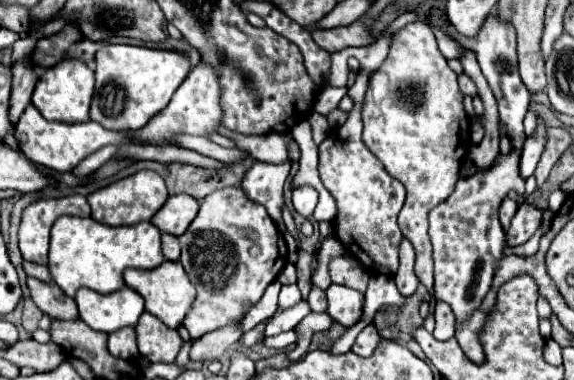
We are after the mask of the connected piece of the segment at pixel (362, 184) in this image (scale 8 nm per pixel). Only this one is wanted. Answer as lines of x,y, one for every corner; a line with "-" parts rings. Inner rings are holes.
382,33
374,45
364,47
362,51
354,51
352,57
360,61
360,71
348,93
356,95
356,103
348,113
348,121
334,131
336,139
324,139
320,145
320,177
338,203
334,231
348,253
352,253
366,269
382,275
394,275
399,268
402,233
398,229
396,217
404,205
406,191
404,185
400,185
400,181
390,177
384,165
380,165
380,161
372,157
368,147
362,143
362,99
370,75
384,63
388,47
390,47
390,37

